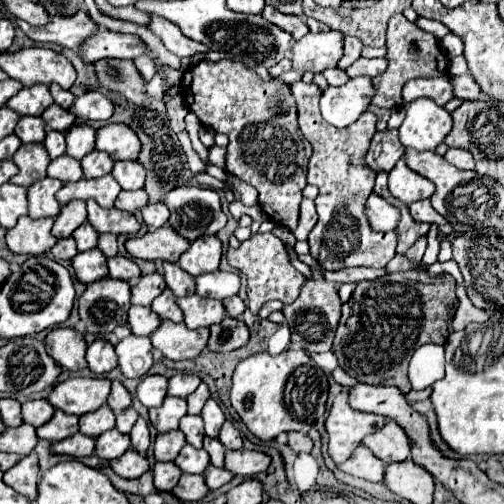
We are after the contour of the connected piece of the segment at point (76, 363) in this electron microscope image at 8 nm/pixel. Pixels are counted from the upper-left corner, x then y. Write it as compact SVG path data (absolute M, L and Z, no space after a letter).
M57 327L47 333L45 337L45 349L51 353L51 357L69 371L81 371L87 367L85 363L85 349L87 343L83 335L79 335L71 327Z

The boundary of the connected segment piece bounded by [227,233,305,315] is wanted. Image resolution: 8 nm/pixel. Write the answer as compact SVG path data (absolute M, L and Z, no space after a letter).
M253 233L249 241L243 241L239 245L239 249L229 247L227 261L231 267L239 269L247 277L247 299L249 299L249 309L253 315L257 315L261 305L271 299L279 299L285 305L293 303L305 281L305 277L289 263L283 241L275 239L271 233Z

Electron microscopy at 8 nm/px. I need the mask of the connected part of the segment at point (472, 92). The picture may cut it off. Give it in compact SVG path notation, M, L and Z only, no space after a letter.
M451 75L449 77L453 85L453 95L467 101L467 99L481 99L483 95L479 93L479 85L471 81L471 75Z

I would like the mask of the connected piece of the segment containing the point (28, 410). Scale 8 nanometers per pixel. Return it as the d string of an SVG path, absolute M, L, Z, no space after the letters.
M45 399L27 401L27 403L23 403L23 407L21 407L23 423L33 425L35 429L41 427L43 423L47 423L47 421L53 417L53 413L55 413L55 409L51 409L51 405L47 405Z

